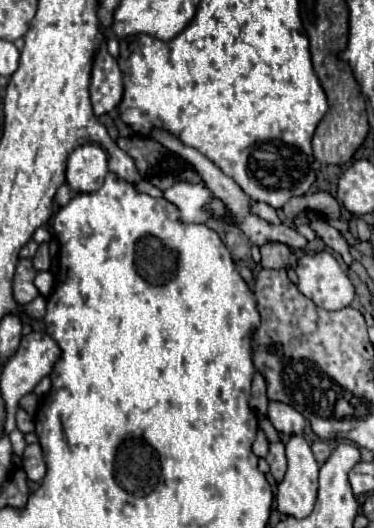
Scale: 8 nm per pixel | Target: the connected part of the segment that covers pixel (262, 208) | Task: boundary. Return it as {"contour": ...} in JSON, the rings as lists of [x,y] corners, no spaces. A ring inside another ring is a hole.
{"contour":[[[256,202],[256,204],[252,204],[252,212],[254,212],[254,214],[258,214],[260,218],[264,218],[264,220],[272,222],[272,224],[280,224],[280,220],[278,220],[278,216],[276,216],[276,210],[274,210],[272,206],[268,206],[268,204]]]}

